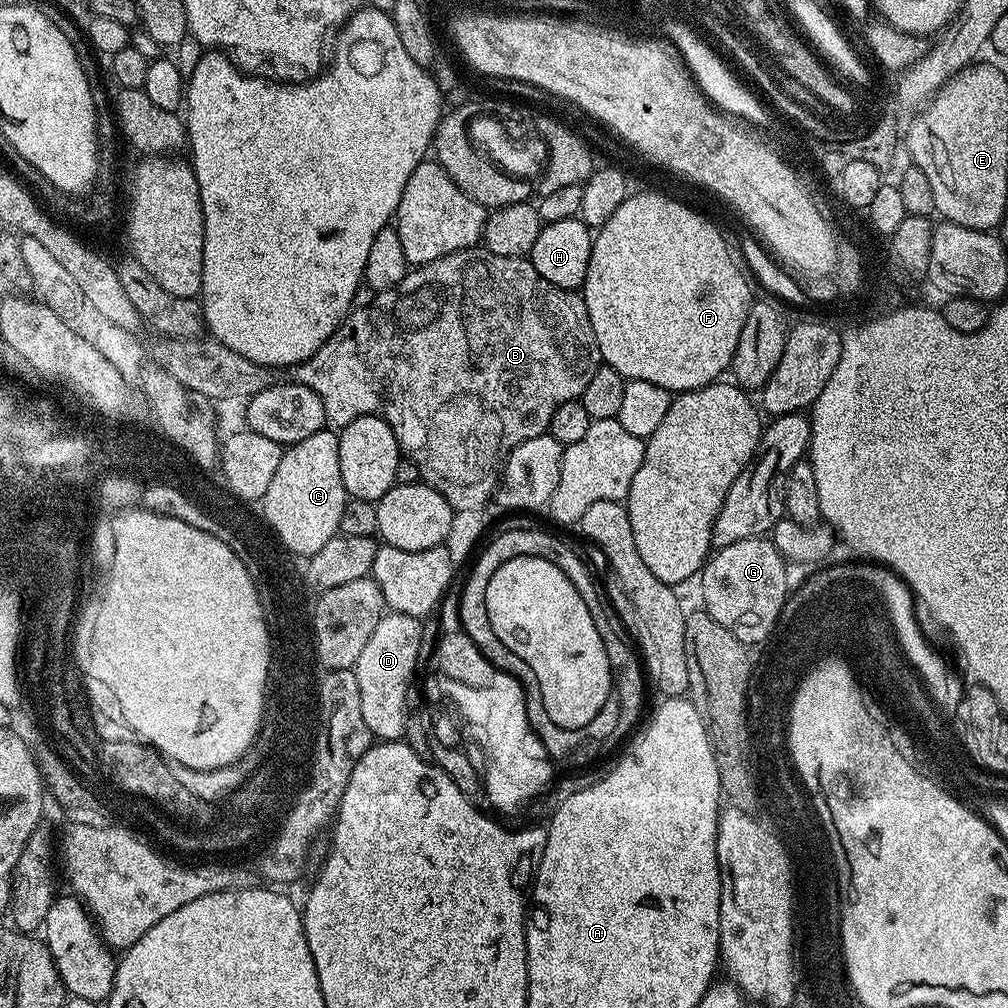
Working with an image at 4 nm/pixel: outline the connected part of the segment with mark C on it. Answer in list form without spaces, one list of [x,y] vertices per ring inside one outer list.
[[[331,431],[310,434],[310,438],[302,438],[302,442],[285,447],[278,470],[274,470],[274,478],[270,478],[270,486],[262,497],[262,512],[272,517],[274,530],[280,532],[280,537],[288,540],[291,548],[300,548],[300,552],[312,555],[340,532],[346,499],[342,470],[338,466],[340,438]]]

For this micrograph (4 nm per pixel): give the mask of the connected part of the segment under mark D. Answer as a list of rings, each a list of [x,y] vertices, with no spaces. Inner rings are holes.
[[[389,611],[374,626],[374,634],[358,654],[355,674],[358,698],[362,698],[362,718],[377,741],[398,740],[404,734],[406,690],[413,687],[412,675],[418,671],[418,642],[422,642],[421,621],[410,614]]]

